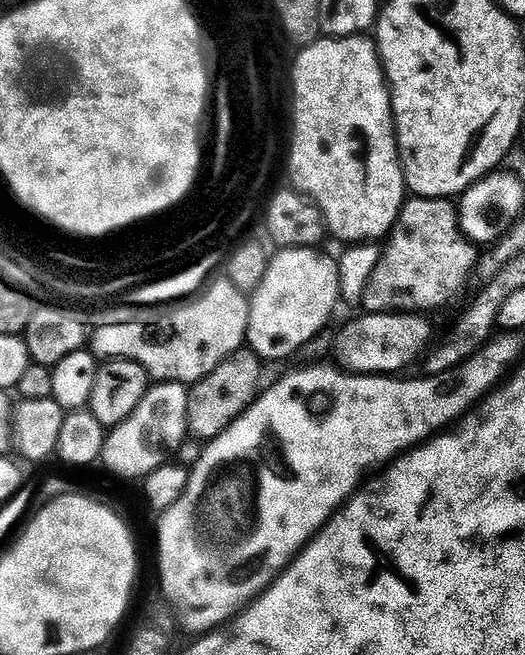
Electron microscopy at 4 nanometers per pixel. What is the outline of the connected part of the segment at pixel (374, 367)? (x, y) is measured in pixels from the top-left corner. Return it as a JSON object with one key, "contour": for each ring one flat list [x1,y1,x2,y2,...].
{"contour":[[390,311,387,314,361,314,352,320,336,336,336,356,339,367,353,374,379,376,400,374,403,368,419,361,429,347,428,339,432,328,420,314,401,314]]}

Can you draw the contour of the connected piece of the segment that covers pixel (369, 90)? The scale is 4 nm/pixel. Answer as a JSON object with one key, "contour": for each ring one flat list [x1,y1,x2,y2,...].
{"contour":[[361,34,359,36,337,36,335,38,321,38,313,42,313,44,309,45,312,49,312,52,306,52,303,56,303,59,300,59,300,64,298,69,296,70,296,93,299,96,299,103,297,105,297,141,296,141,296,156,295,156,295,164,293,167,289,168,287,175,292,178,295,191,299,192,301,196,312,201,313,204,319,208,321,214,324,216,324,223,326,225,327,231,329,233,332,232,337,236,340,240,345,240,345,245,353,246,353,245,363,245,365,242,380,242,378,240,382,239,383,241,385,237,392,232,395,225,398,223,400,219,400,214,406,203,406,185,404,183,404,164,402,163,402,149,398,143,398,133,396,130,396,122,392,115,392,90,388,82,388,78,384,72,384,62,380,56,380,49,376,47,375,39,369,38,367,35]]}

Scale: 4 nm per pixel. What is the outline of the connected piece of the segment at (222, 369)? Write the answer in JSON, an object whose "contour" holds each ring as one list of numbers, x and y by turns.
{"contour":[[241,350,228,357,206,378,188,388,188,430,200,442,207,442,229,431,240,415,256,403,260,388,262,361,255,352]]}

